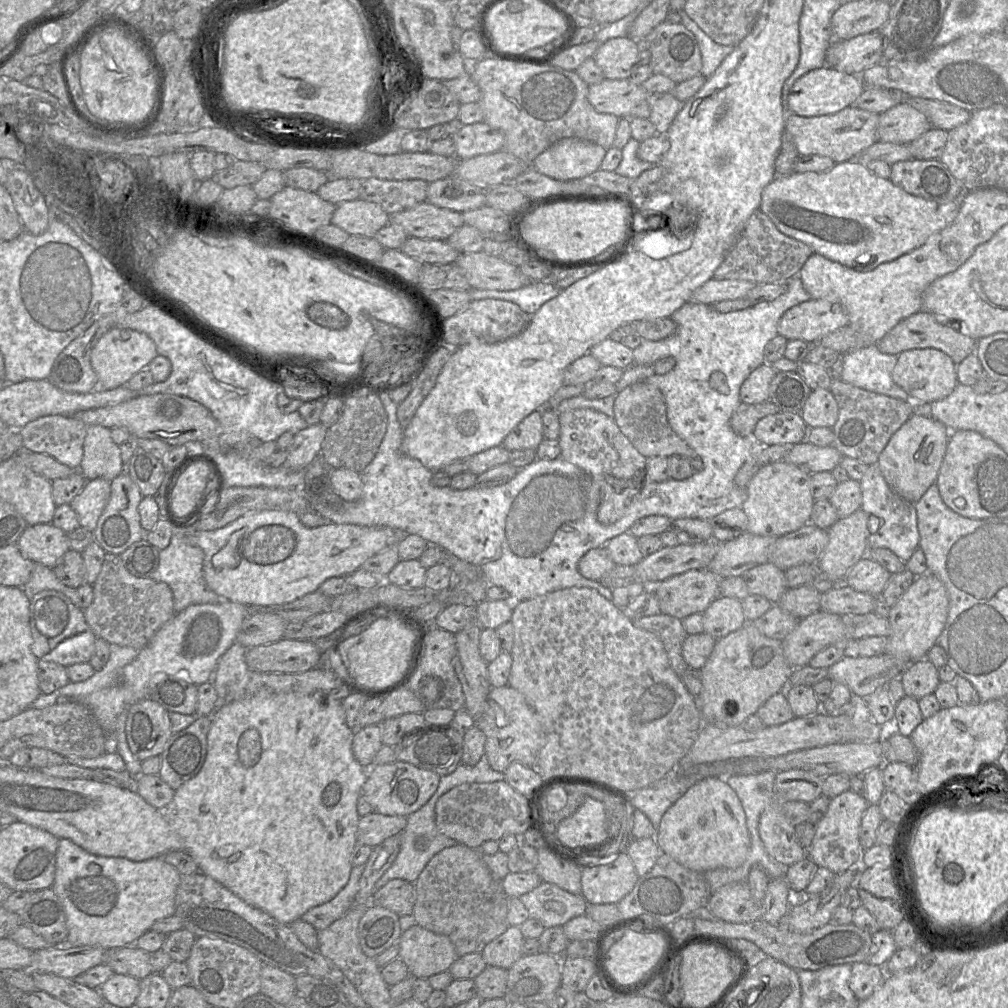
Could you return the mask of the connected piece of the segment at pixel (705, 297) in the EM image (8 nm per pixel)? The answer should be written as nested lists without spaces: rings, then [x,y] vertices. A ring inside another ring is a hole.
[[[711,278],[692,294],[690,301],[712,305],[723,300],[744,298],[756,283],[747,280],[716,280]]]

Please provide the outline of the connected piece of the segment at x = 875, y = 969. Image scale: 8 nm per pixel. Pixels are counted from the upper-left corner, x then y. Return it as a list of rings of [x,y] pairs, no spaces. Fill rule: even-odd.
[[[868,962],[852,964],[849,987],[860,1001],[868,998],[881,985],[887,973],[881,966]]]

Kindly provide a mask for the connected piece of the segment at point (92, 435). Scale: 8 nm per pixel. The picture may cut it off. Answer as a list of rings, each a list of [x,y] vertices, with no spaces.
[[[88,425],[83,444],[83,457],[78,471],[86,478],[112,481],[125,470],[120,447],[111,438],[110,428]]]

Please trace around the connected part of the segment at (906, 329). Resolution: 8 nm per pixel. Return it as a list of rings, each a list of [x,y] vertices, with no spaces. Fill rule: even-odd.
[[[921,310],[901,320],[877,342],[877,348],[884,354],[896,356],[911,349],[933,348],[947,354],[958,365],[967,356],[975,353],[977,340],[963,330],[957,330],[944,322],[950,321],[940,321],[932,313]]]

